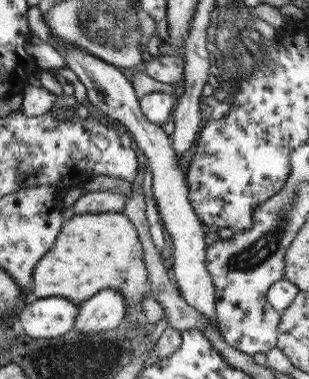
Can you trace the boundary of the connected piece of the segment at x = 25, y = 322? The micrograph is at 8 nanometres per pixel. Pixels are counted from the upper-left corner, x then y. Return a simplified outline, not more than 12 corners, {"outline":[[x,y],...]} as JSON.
{"outline":[[32,297],[17,322],[30,338],[58,338],[73,330],[80,305]]}

